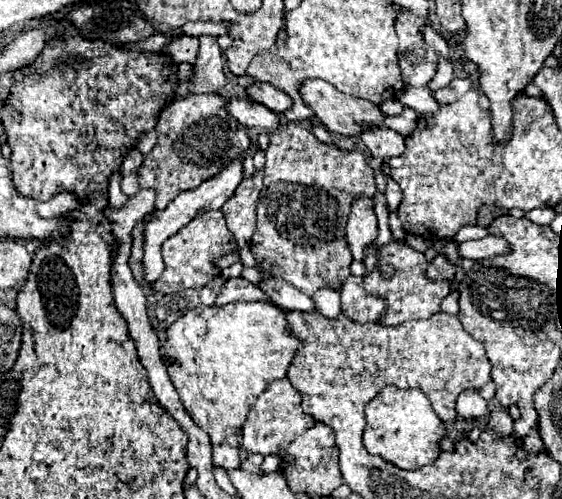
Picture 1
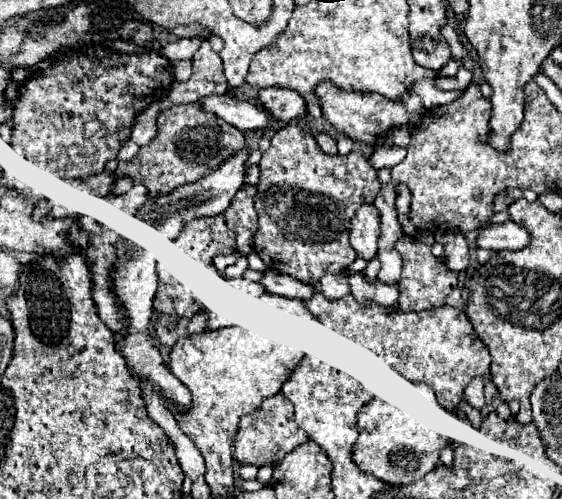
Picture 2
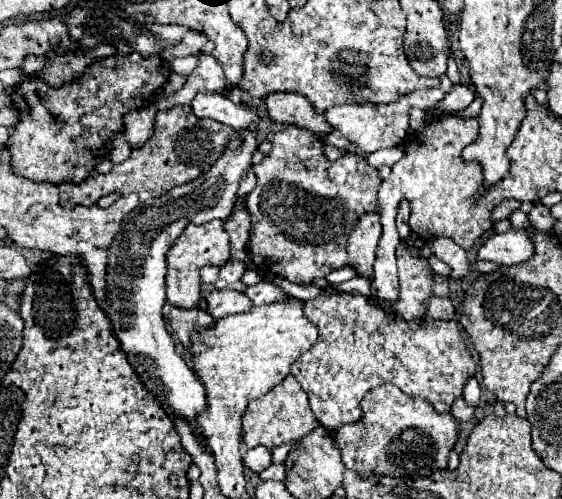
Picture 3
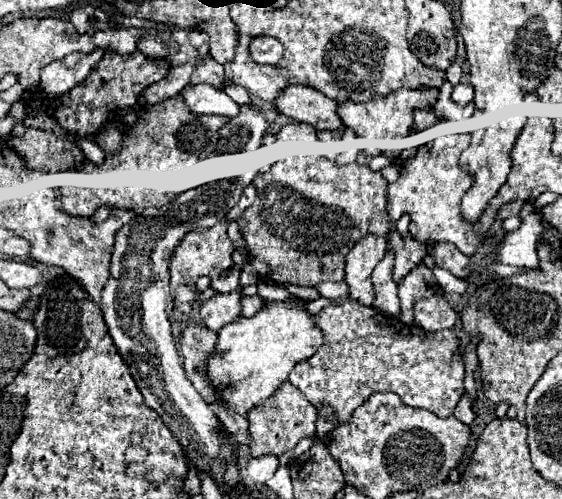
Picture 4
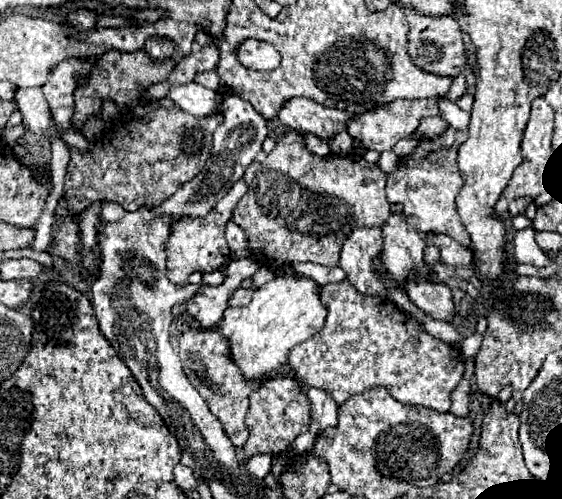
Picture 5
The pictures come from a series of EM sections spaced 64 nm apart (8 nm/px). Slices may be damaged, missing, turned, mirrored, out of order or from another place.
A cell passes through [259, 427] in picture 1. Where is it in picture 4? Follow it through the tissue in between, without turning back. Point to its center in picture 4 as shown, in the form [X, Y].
[275, 427]

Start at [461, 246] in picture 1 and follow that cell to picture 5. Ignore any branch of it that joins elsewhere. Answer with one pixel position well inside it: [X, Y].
[526, 250]

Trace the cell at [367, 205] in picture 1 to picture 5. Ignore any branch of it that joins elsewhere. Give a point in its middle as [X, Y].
[363, 245]

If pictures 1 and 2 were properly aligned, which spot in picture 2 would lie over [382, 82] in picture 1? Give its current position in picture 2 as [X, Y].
[392, 73]

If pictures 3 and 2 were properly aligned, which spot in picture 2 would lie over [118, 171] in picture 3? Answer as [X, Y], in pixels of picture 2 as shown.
[121, 166]

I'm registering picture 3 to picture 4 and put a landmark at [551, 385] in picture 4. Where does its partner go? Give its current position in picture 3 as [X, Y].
[549, 378]

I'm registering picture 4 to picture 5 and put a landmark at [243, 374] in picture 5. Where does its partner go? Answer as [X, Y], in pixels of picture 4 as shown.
[248, 381]

